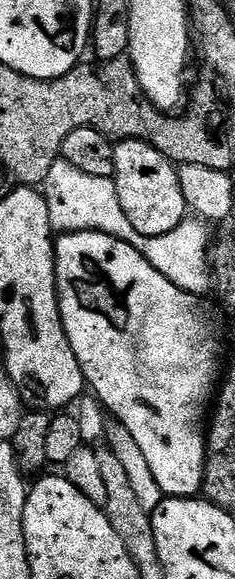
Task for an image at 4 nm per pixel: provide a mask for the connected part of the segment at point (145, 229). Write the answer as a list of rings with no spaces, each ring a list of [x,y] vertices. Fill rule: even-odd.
[[[118,141],[114,144],[113,177],[123,207],[123,215],[144,237],[162,237],[175,231],[187,217],[183,191],[179,187],[178,166],[167,160],[158,149],[142,141]]]

